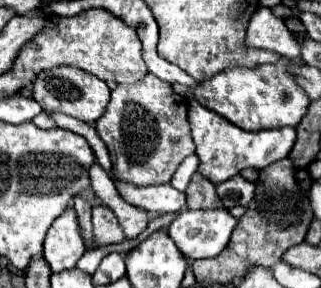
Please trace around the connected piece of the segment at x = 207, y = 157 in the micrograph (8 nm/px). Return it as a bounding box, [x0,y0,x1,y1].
[189,101,295,183]

